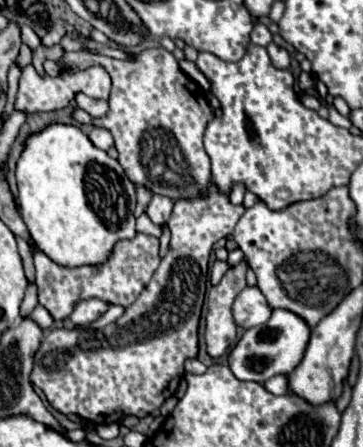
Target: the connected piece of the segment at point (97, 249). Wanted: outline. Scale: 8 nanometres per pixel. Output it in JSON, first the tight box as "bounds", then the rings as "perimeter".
{"bounds":[16,125,136,267],"perimeter":[[[50,125],[42,133],[26,141],[26,149],[16,167],[20,215],[36,243],[36,247],[62,267],[102,265],[110,259],[118,241],[136,237],[136,187],[126,177],[120,163],[108,157],[106,151],[92,145],[92,141],[74,125]]]}

